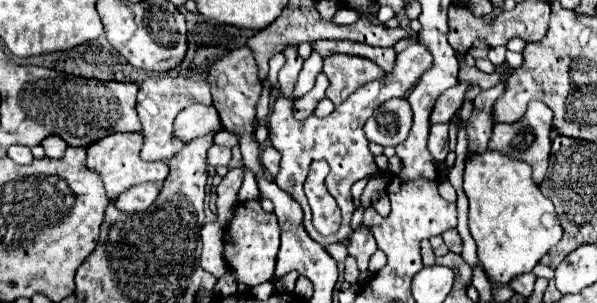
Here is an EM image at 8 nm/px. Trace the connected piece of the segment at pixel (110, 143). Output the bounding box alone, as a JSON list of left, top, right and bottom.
[86,132,168,202]

